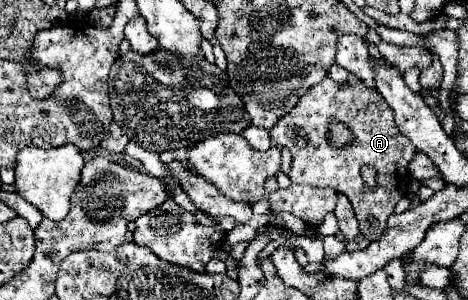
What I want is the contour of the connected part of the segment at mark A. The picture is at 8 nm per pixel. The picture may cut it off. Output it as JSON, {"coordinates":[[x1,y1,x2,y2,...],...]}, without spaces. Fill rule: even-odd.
{"coordinates":[[325,78,317,86,313,86,289,112,283,116,271,132,271,138,281,148,287,148,293,156,293,166,289,172,291,182,295,184,309,184,317,188,333,188,345,194,355,210,359,220,361,234,369,240,377,240,385,232,387,218,393,214,397,198,401,198,401,186,405,186,405,178,409,176,409,162,413,160,415,148,409,138,401,136,395,120,393,110,385,104,383,96,367,86,361,80,351,80,349,84,337,84,331,78],[329,118,339,118,345,122,353,132,353,146,345,150,335,150,329,146,327,140,327,126],[373,166,377,170,377,186,373,192,367,192,361,178,361,168],[373,216,377,224,369,224,367,218]]}

